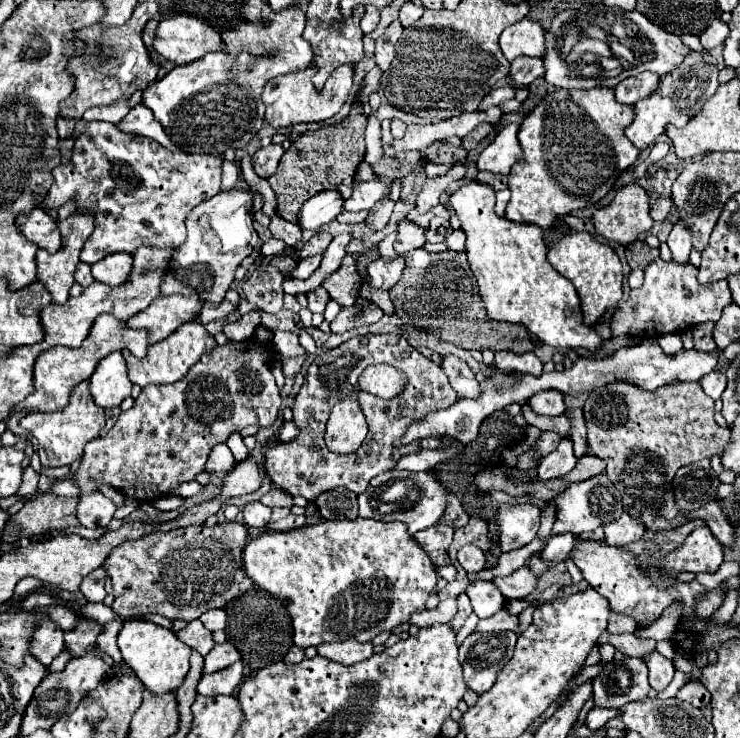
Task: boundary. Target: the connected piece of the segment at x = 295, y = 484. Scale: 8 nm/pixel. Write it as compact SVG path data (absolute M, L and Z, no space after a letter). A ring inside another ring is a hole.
M395 333L353 337L345 341L343 345L321 353L309 365L305 381L293 405L293 423L301 429L301 433L297 439L289 443L275 443L265 451L265 471L279 489L287 491L289 495L301 495L307 501L313 501L315 495L335 489L335 487L347 487L355 493L363 493L363 489L367 489L367 483L375 475L391 471L399 455L419 451L419 443L415 443L411 451L391 451L391 443L399 439L399 435L403 435L403 431L407 429L407 423L423 419L423 415L431 411L445 409L453 405L455 401L457 401L457 395L447 383L447 375L443 375L443 369L435 361L429 361L421 353L417 353L417 349L411 347L405 337L395 335ZM373 363L387 363L403 371L409 379L407 389L397 399L389 399L389 401L361 391L359 405L369 425L367 439L351 455L331 453L323 441L329 411L339 401L339 397L351 391L351 387L357 383L363 369Z

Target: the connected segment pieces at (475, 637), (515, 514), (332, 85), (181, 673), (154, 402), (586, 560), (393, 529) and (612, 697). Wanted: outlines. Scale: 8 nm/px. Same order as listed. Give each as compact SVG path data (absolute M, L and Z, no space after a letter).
M513 631L471 633L459 645L459 663L463 665L467 687L477 695L489 691L499 669L513 657L515 643L517 635Z
M533 504L501 505L497 511L501 551L507 553L531 543L537 537L539 519L540 510Z
M311 64L305 71L283 75L279 79L273 79L271 83L265 85L263 89L263 103L267 107L265 119L273 127L289 127L295 123L313 123L313 121L323 121L339 113L343 103L347 101L351 83L353 83L353 65L341 65L337 67L331 77L325 81L325 87L321 91L315 91L312 77L316 73L316 67Z
M143 619L125 621L119 633L119 649L121 649L123 661L141 679L145 689L155 695L179 689L189 671L191 649L183 641L179 641L173 631L163 629L151 621L143 621Z
M255 339L239 343L227 341L223 347L215 347L211 353L203 355L203 359L199 359L199 363L195 363L179 383L143 387L141 395L135 399L135 405L119 415L113 429L85 445L81 465L73 479L79 483L81 493L97 491L97 483L103 483L115 487L129 499L153 501L179 487L179 483L193 481L195 475L203 473L211 449L225 443L231 433L239 433L249 425L271 427L279 415L279 407L281 395L271 367L259 351L259 343Z
M575 539L573 561L579 567L579 571L583 573L583 579L595 591L599 591L603 597L607 597L609 609L613 613L621 613L621 615L633 617L637 627L649 627L649 625L653 625L653 621L659 619L661 613L667 607L671 607L673 603L681 603L683 605L683 611L681 611L683 617L693 617L697 599L701 595L705 595L705 587L699 585L697 581L691 581L691 583L675 581L667 589L655 587L651 583L651 579L649 579L649 573L641 567L641 563L637 561L637 557L631 551L625 551L623 547L611 547L607 543Z
M353 519L353 521L323 521L323 523L317 523L317 525L305 525L305 527L299 527L299 529L291 529L291 531L267 531L267 533L261 533L259 537L251 539L245 547L245 553L243 553L243 561L245 561L245 571L247 575L265 591L269 591L271 595L275 595L277 599L281 599L293 619L293 641L297 647L301 649L307 649L307 647L317 647L319 643L325 643L325 641L339 641L339 639L355 639L359 643L367 643L371 641L373 637L377 637L379 633L383 631L391 631L393 627L401 625L401 623L407 623L407 619L415 613L415 611L423 611L425 609L425 601L427 597L431 595L431 591L435 589L437 585L437 573L435 573L435 567L431 563L431 559L427 557L427 553L415 543L415 539L411 535L407 535L407 527L405 523L399 523L399 521L389 521L389 523L379 523L375 519Z
M641 659L611 661L593 681L595 705L599 707L621 707L645 699L649 689L647 665Z

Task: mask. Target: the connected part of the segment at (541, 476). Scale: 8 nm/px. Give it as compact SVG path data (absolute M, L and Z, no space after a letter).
M563 439L559 443L559 447L547 455L547 459L543 459L537 467L537 479L539 481L549 481L549 479L557 479L567 475L573 467L575 467L577 459L573 455L573 447L571 447L571 439Z

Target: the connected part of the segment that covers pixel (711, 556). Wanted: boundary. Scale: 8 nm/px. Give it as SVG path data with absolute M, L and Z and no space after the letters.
M705 525L697 527L679 549L671 551L661 561L659 573L661 575L679 575L681 571L715 573L721 563L723 563L723 547L713 537L711 529Z

